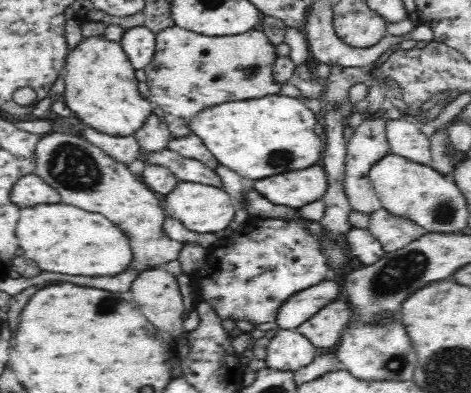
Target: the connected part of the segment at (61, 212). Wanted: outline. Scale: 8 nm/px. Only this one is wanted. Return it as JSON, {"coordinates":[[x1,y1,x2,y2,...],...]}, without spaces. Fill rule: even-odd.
{"coordinates":[[66,203,24,209,18,223,18,239,28,257,40,263,42,271,100,277,118,275,134,263,134,251,120,227,100,213,70,207]]}

